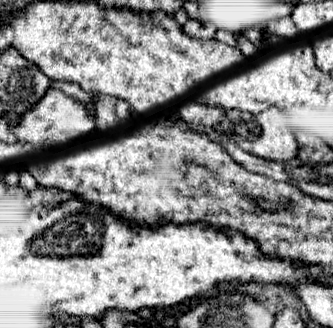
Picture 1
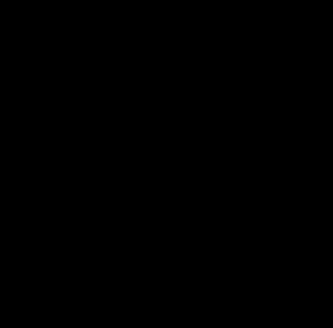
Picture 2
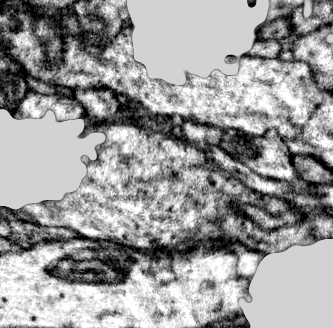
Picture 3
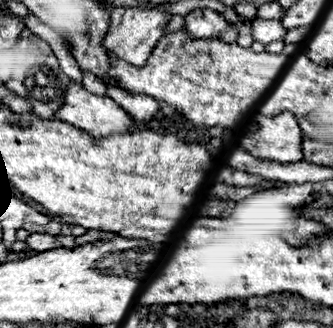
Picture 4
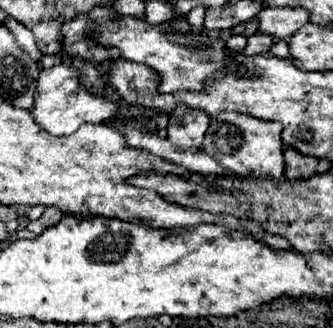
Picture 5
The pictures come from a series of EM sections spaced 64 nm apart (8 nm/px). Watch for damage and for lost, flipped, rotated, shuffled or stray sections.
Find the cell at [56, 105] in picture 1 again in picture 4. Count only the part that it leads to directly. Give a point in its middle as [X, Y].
[96, 114]

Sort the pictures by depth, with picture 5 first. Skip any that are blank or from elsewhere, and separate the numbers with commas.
5, 4, 3, 1

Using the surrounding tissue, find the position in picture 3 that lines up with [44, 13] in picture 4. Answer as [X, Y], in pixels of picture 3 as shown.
[4, 21]

